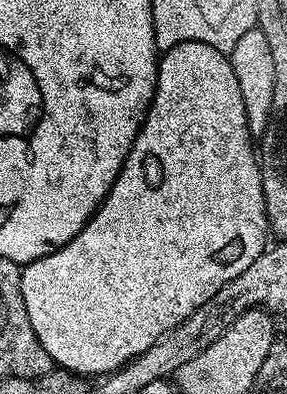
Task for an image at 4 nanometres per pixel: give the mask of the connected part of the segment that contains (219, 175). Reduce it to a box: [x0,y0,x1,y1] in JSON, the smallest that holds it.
[20,42,268,378]

